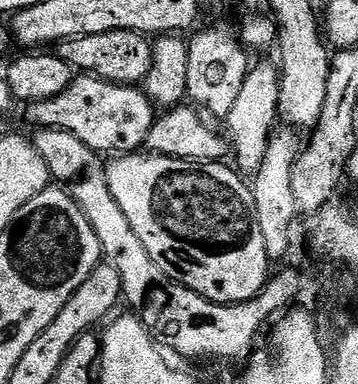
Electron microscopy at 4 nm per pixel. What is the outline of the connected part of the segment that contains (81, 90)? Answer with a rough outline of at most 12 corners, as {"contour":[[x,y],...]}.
{"contour":[[77,75],[31,101],[32,126],[101,154],[148,143],[157,109],[131,84]]}

